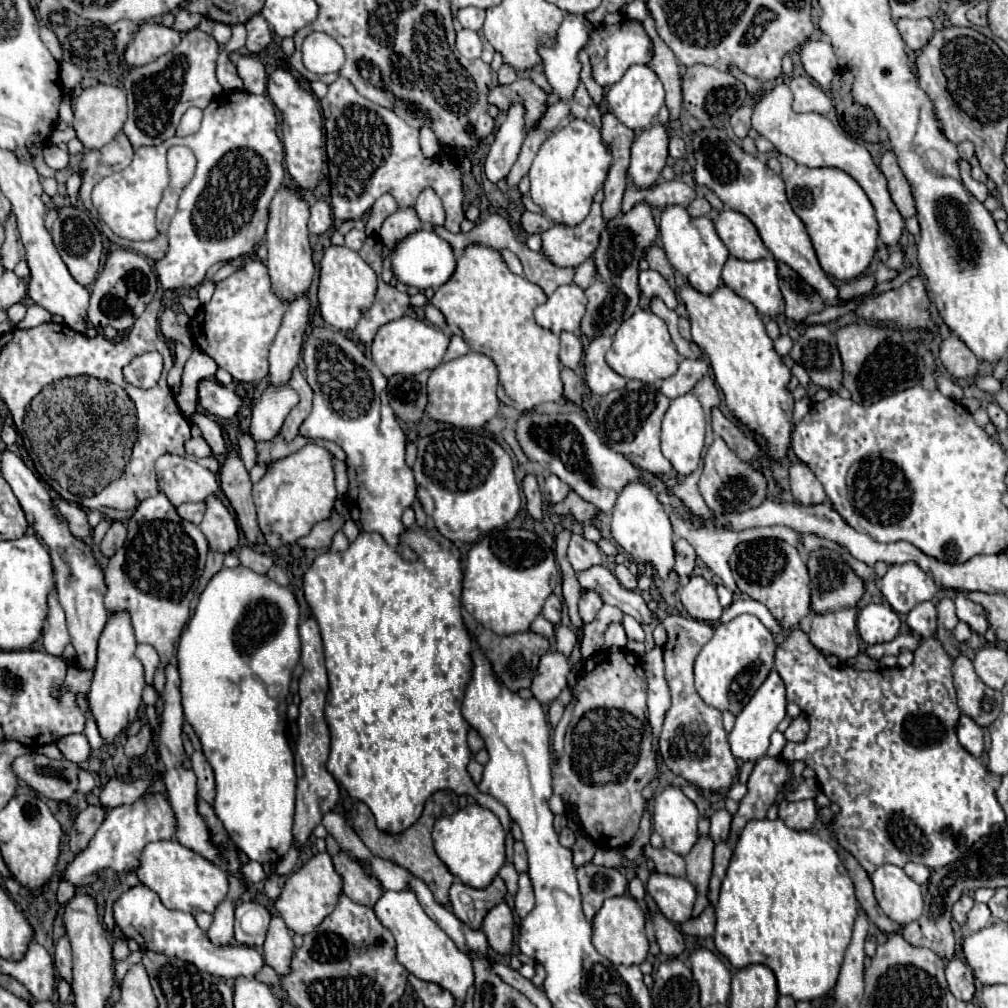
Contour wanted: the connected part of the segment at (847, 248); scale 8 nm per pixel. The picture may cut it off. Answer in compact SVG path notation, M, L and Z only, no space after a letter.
M782 154L778 160L782 164L788 202L808 228L822 270L844 282L864 274L876 252L878 222L874 206L858 182L838 168L808 168Z

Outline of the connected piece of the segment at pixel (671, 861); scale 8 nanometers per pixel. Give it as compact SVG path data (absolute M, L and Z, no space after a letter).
M644 846L642 856L650 858L654 862L654 866L656 866L656 872L662 872L662 874L668 874L670 866L682 866L682 856L670 852L668 848L656 850L652 846Z

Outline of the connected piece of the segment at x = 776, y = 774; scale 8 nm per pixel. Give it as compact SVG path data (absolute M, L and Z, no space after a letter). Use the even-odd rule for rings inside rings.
M760 758L748 778L748 794L740 800L740 810L734 814L732 828L734 840L742 832L744 824L754 818L766 818L768 808L776 802L778 792L786 780L786 764L782 758Z

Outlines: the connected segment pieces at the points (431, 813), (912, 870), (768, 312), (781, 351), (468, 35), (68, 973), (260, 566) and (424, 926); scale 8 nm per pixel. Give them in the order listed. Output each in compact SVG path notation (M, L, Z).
M438 792L438 794L432 794L428 800L426 800L426 806L424 806L424 812L422 816L418 818L416 824L412 824L410 828L406 828L404 832L400 834L386 834L380 832L374 824L374 816L370 814L368 806L364 802L354 802L352 810L350 810L350 822L352 822L352 828L354 832L360 836L360 840L370 848L372 854L378 854L380 858L388 858L390 862L398 864L398 866L404 866L406 870L410 870L416 878L420 878L428 888L430 892L434 894L434 900L442 906L448 904L448 890L454 882L454 876L448 872L448 868L444 866L444 862L438 858L434 846L432 846L432 826L434 826L434 820L438 816L446 816L452 812L452 806L456 810L456 798L454 796L448 796L448 792Z
M908 862L908 864L904 866L904 870L906 870L906 874L908 874L914 882L918 882L918 884L926 884L926 882L928 882L928 876L930 876L930 868L928 868L928 866L916 864L916 862Z
M730 256L722 270L722 284L732 288L740 298L752 302L760 316L776 318L784 312L778 262L772 256L754 262Z
M781 335L774 340L774 347L780 356L788 355L792 349L793 341L788 335Z
M460 30L456 34L456 48L462 56L474 60L482 54L482 42L474 30Z
M62 936L56 944L56 956L54 956L54 966L60 974L62 980L68 984L72 982L72 958L70 958L70 942L66 936Z
M240 546L238 548L238 558L240 558L240 564L258 572L258 574L266 574L268 568L274 564L274 558L262 554L262 552L256 552L254 548L250 546Z
M384 890L380 900L374 904L376 906L376 918L386 926L394 940L396 940L396 952L398 952L398 962L414 976L436 982L444 990L450 990L456 998L458 1004L464 1004L466 990L474 982L474 970L472 970L472 960L470 956L462 954L452 938L432 920L428 914L422 910L416 894L412 890Z

